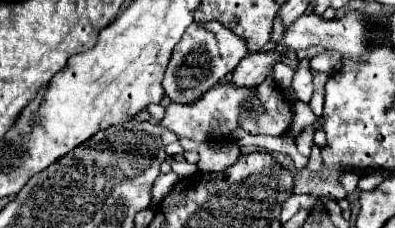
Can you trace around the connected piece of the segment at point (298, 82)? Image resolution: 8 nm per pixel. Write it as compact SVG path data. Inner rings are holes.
M302 60L302 62L300 62L300 68L298 68L296 74L294 74L292 88L294 88L294 94L298 96L298 100L302 100L302 102L306 102L306 104L310 102L314 88L312 88L312 72L310 72L308 60Z

